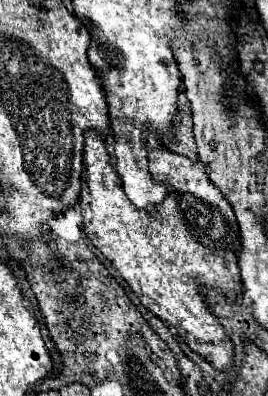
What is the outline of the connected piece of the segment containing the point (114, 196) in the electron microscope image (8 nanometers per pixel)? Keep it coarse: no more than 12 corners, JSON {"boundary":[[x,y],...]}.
{"boundary":[[84,132],[88,240],[216,370],[202,286],[242,288],[240,228],[200,164],[146,138],[156,216]]}

